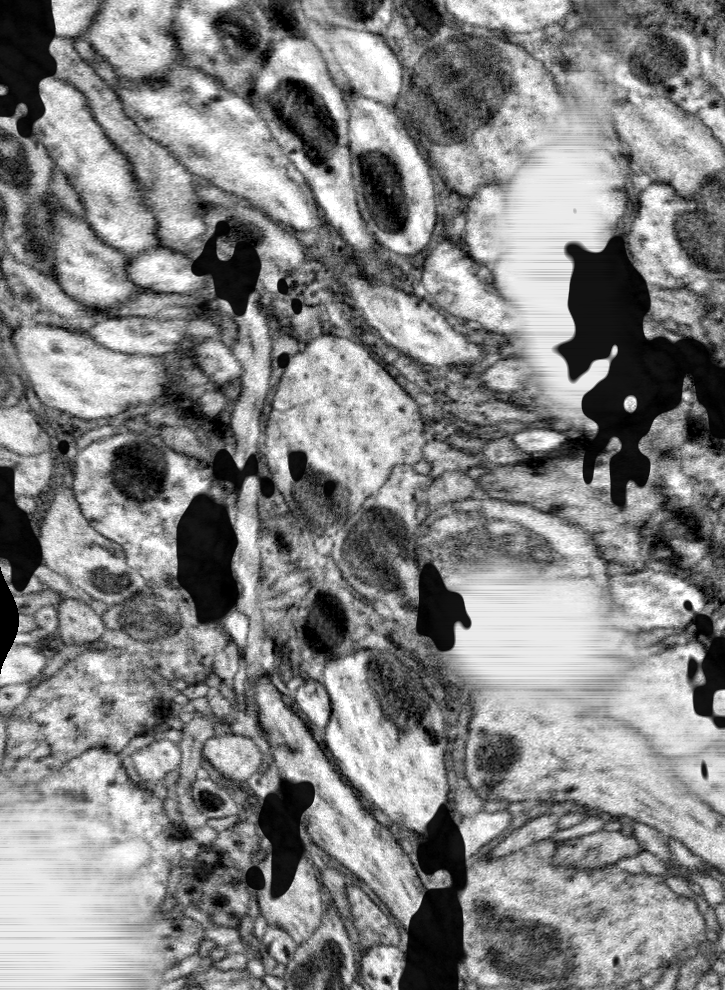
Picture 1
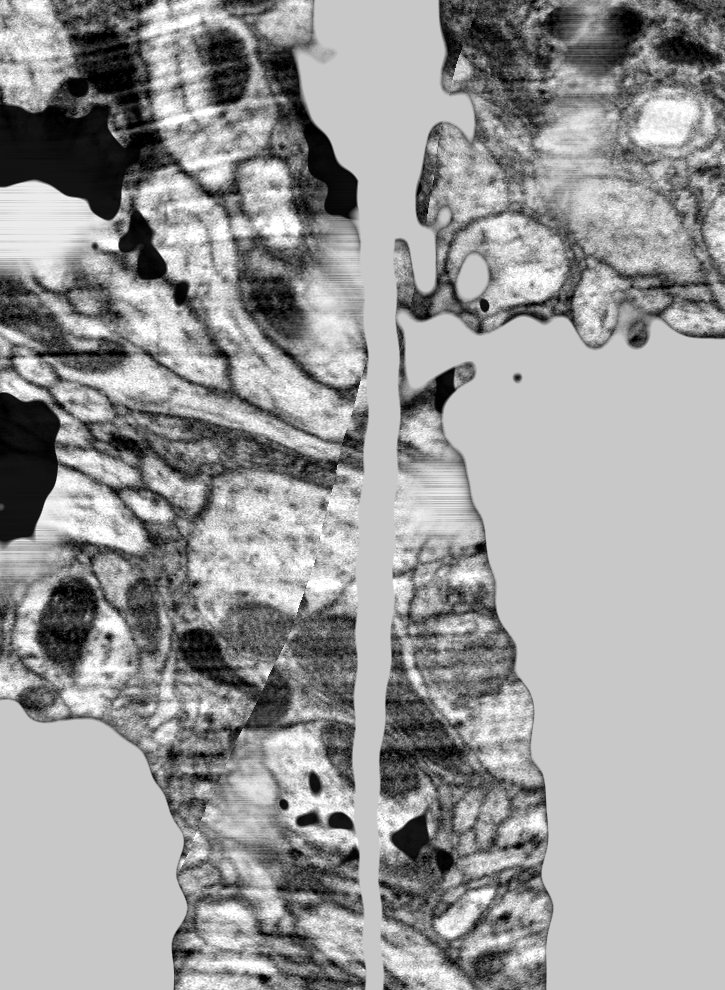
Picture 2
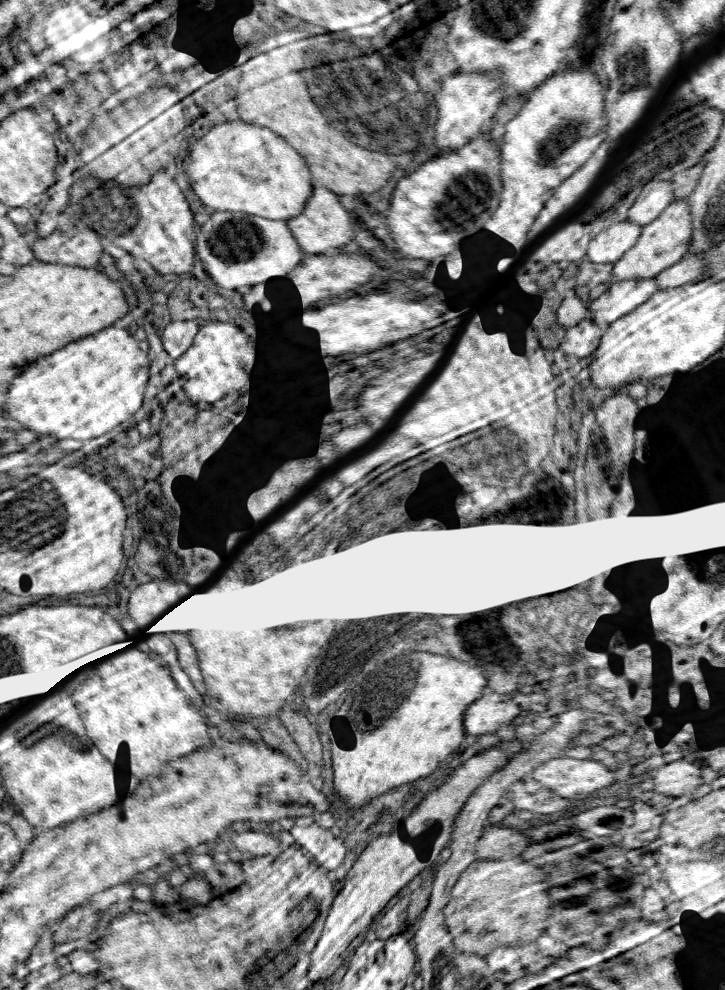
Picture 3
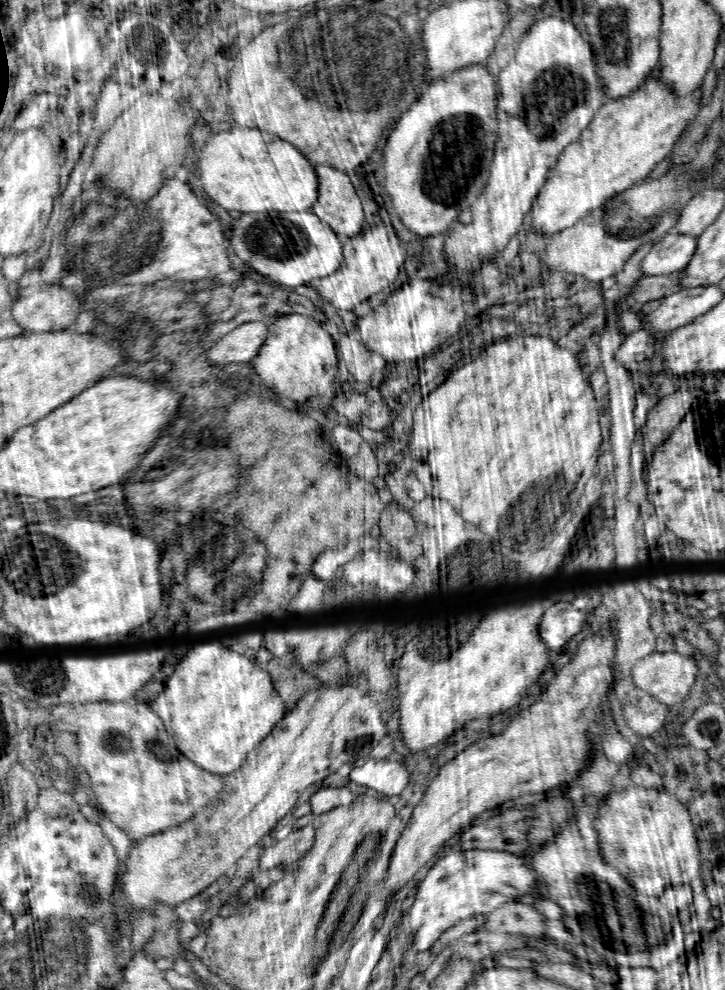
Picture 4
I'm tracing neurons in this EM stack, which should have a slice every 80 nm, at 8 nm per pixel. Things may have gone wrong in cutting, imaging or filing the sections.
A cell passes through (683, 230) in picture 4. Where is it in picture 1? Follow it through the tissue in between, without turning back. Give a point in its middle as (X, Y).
(54, 110)

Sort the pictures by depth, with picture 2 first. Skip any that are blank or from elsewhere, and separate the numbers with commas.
2, 3, 4, 1

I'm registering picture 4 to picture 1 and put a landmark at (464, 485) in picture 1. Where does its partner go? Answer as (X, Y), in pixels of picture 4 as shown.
(385, 510)

